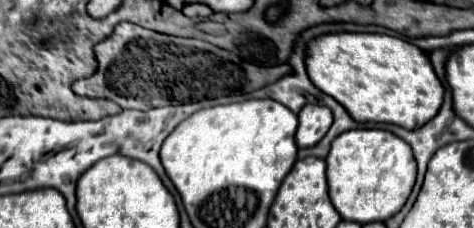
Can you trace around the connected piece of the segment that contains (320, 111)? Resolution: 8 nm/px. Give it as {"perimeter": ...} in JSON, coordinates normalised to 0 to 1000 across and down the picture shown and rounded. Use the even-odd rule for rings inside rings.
{"perimeter":[[[643,456],[627,509],[631,509],[631,553],[627,553],[622,623],[631,649],[665,640],[690,588],[703,535],[698,482],[677,456]]]}

